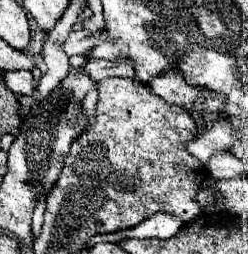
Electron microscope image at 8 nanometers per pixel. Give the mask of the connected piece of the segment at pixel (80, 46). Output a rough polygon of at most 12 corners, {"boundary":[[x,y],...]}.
{"boundary":[[74,29],[62,49],[68,57],[90,51],[106,37],[102,31],[90,37],[84,29]]}

